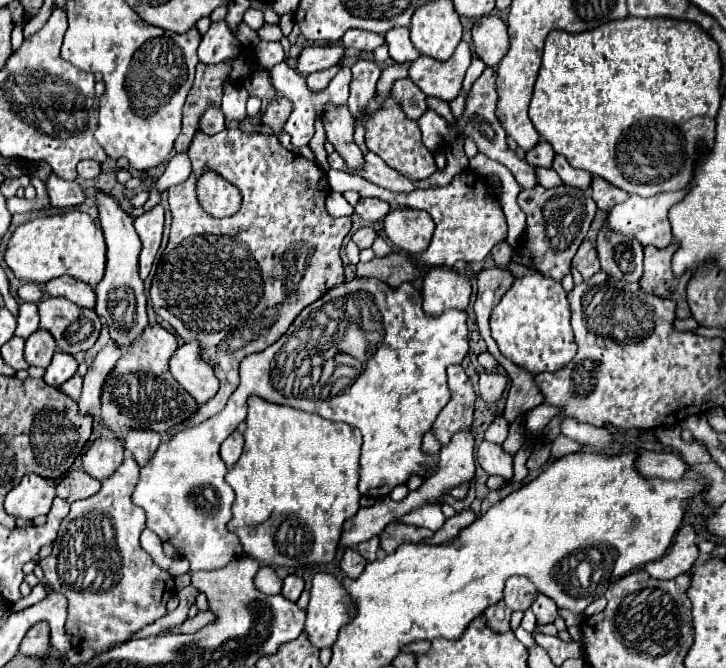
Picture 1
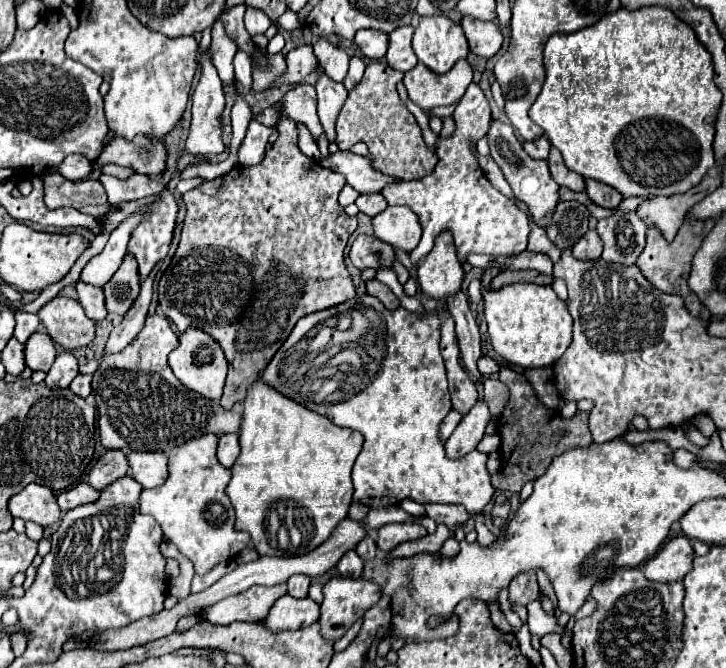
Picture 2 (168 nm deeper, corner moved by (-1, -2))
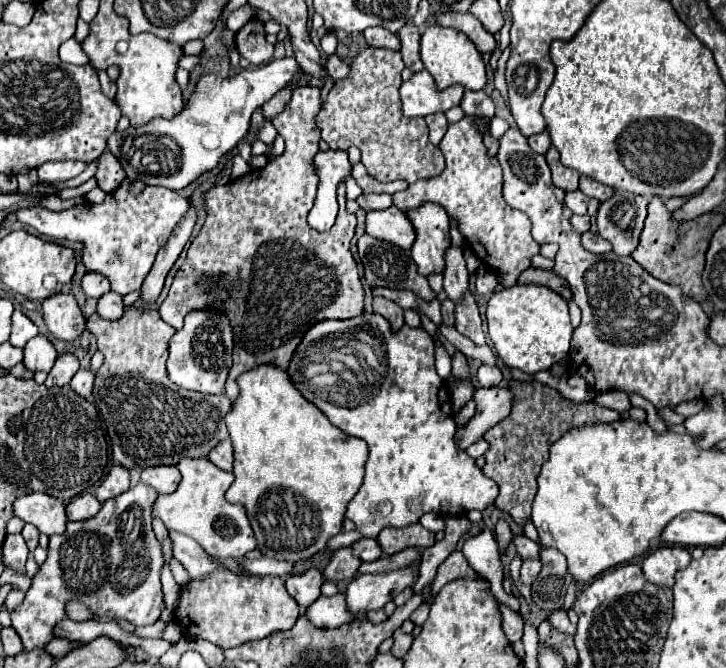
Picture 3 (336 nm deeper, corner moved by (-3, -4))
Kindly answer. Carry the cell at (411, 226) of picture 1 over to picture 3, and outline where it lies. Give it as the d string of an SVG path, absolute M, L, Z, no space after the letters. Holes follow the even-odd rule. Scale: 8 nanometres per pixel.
M395 205L383 211L369 211L365 231L375 239L385 239L399 245L401 249L411 249L417 237L407 213Z

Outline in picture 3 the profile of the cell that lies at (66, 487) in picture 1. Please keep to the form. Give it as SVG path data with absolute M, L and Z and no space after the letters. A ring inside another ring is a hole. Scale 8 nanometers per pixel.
M83 493L83 495L73 497L67 503L65 511L67 511L67 519L69 521L83 521L83 519L93 517L99 509L101 509L101 503L91 493Z

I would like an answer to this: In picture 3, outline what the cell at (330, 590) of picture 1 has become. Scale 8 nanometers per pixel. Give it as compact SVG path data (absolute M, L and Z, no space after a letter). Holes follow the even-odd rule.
M411 567L395 573L377 573L377 575L357 575L347 589L345 601L351 615L361 615L367 611L383 609L401 589L415 583L415 571Z

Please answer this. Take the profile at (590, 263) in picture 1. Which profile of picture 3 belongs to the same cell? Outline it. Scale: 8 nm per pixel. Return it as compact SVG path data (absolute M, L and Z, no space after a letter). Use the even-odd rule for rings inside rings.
M587 231L587 233L581 235L581 245L587 251L591 251L591 253L609 253L611 251L611 243L605 241L603 237L591 233L591 231Z

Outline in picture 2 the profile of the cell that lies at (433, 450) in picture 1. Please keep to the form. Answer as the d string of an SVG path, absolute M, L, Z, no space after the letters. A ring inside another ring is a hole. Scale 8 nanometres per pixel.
M451 409L449 411L449 415L443 419L443 423L441 423L441 437L443 437L443 441L455 431L455 427L459 425L459 421L463 419L463 415L459 413L459 411L455 411L455 409Z

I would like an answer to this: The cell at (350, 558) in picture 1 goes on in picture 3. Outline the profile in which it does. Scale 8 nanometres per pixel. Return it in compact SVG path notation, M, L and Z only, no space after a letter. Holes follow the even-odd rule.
M341 547L333 553L331 557L331 563L325 567L323 575L325 579L337 583L337 581L349 581L357 575L359 571L359 565L361 565L361 559L353 555L351 547Z

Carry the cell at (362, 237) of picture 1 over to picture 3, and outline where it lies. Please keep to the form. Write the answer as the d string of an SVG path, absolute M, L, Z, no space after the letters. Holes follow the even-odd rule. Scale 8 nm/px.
M363 235L359 239L359 257L365 267L365 281L369 287L383 285L383 287L391 287L391 289L411 289L413 293L417 293L425 301L435 299L427 279L419 277L415 261L411 261L401 247L387 243L387 241L381 241L381 239L375 239L375 237L369 237L369 235Z

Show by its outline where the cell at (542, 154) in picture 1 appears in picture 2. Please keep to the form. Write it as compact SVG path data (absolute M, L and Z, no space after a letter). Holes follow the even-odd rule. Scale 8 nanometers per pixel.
M539 137L535 141L525 141L523 147L525 147L525 151L529 155L533 155L533 159L547 159L551 145L549 145L549 139L547 137Z

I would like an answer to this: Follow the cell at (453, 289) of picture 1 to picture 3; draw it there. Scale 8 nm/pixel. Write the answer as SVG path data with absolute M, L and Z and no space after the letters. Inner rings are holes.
M427 203L425 207L413 209L407 213L415 233L417 241L413 243L413 261L419 267L419 273L423 277L429 277L433 273L445 271L445 253L451 247L449 237L449 217L443 207L435 203Z

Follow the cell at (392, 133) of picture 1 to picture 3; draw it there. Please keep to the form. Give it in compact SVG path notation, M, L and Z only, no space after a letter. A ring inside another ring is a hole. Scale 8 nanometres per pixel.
M365 47L351 63L351 73L345 81L335 81L323 109L317 115L317 125L321 129L321 139L335 151L347 151L349 145L361 149L361 161L367 173L379 181L395 181L403 179L407 183L415 183L421 179L431 179L435 173L445 169L445 157L437 145L433 145L427 137L427 123L423 117L405 117L401 113L401 71L405 69L399 51L371 49Z

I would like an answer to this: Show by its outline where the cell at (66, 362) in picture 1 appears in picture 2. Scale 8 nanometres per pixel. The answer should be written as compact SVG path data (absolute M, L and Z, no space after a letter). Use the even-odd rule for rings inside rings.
M63 351L63 353L59 353L55 357L55 363L49 369L49 373L45 377L45 383L51 389L55 389L55 387L69 387L69 383L75 379L77 373L79 373L77 371L77 359L69 351Z

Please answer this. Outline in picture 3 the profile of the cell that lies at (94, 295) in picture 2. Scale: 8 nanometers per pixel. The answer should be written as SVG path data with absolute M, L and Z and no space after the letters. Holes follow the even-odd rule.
M109 291L97 299L97 315L101 319L119 319L123 315L123 311L125 311L125 307L121 303L121 295L115 291Z

